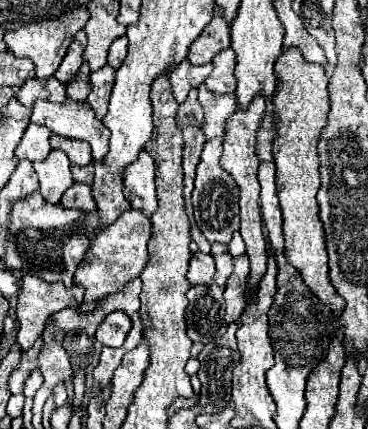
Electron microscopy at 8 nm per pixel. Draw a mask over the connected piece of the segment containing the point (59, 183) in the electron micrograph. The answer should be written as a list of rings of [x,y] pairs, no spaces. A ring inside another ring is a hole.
[[[53,150],[47,160],[33,164],[37,176],[39,176],[39,192],[47,202],[59,202],[63,192],[73,186],[71,170],[69,170],[69,158],[61,150]]]

